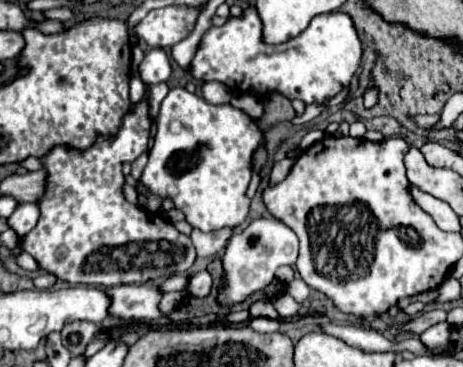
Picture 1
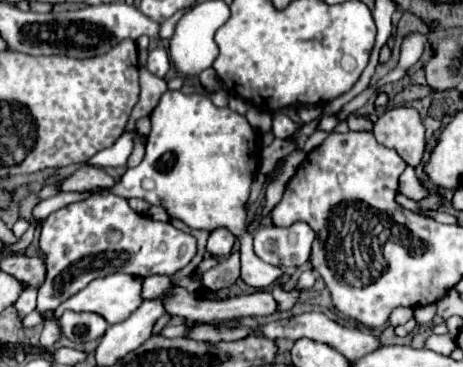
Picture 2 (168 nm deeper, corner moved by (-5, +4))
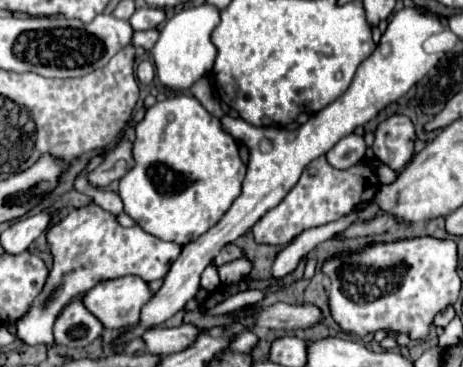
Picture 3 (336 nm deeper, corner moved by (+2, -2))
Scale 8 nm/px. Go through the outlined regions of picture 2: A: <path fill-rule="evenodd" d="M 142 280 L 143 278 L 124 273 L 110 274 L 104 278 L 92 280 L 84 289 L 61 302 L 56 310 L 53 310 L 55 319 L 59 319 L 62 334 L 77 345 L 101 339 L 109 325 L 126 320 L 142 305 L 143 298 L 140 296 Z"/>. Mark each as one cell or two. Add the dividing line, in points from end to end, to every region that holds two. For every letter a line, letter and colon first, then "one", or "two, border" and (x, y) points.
A: two, border (59, 318), (67, 309), (91, 311), (97, 313), (108, 325)

